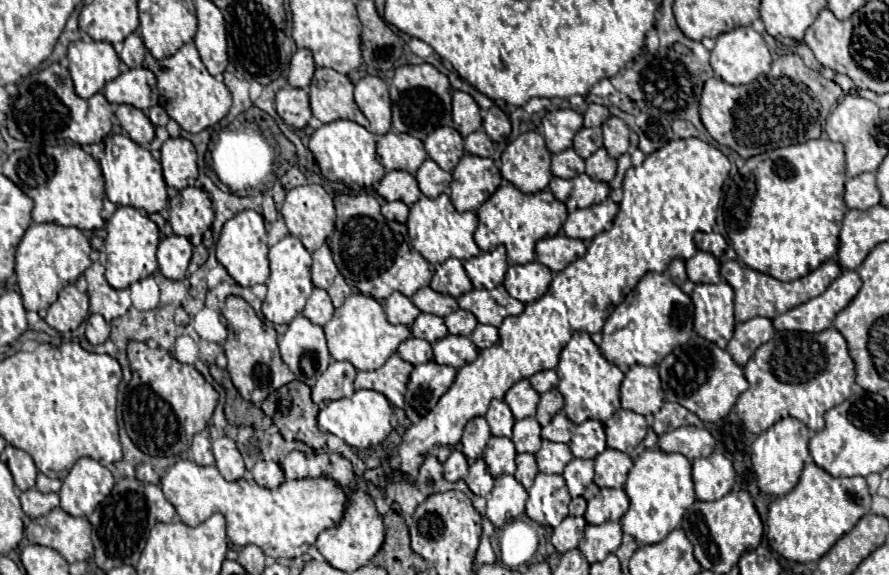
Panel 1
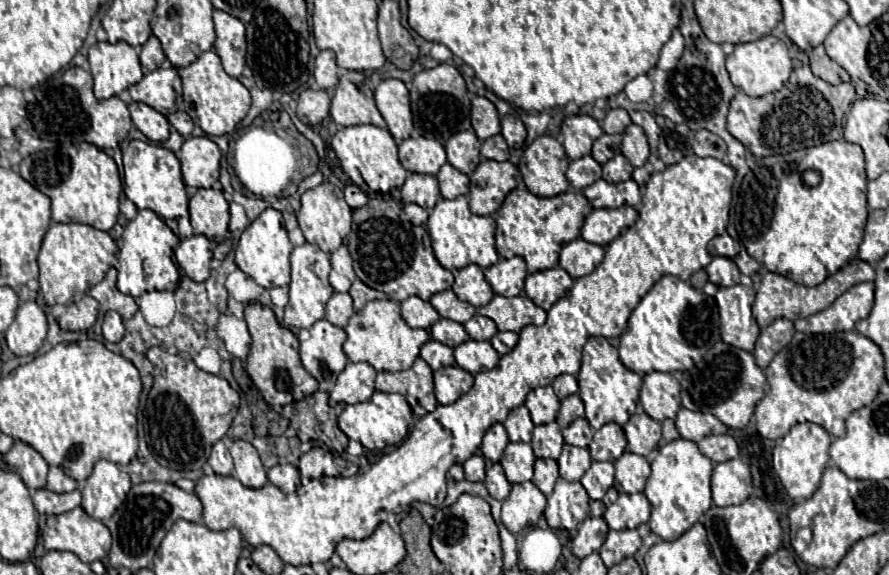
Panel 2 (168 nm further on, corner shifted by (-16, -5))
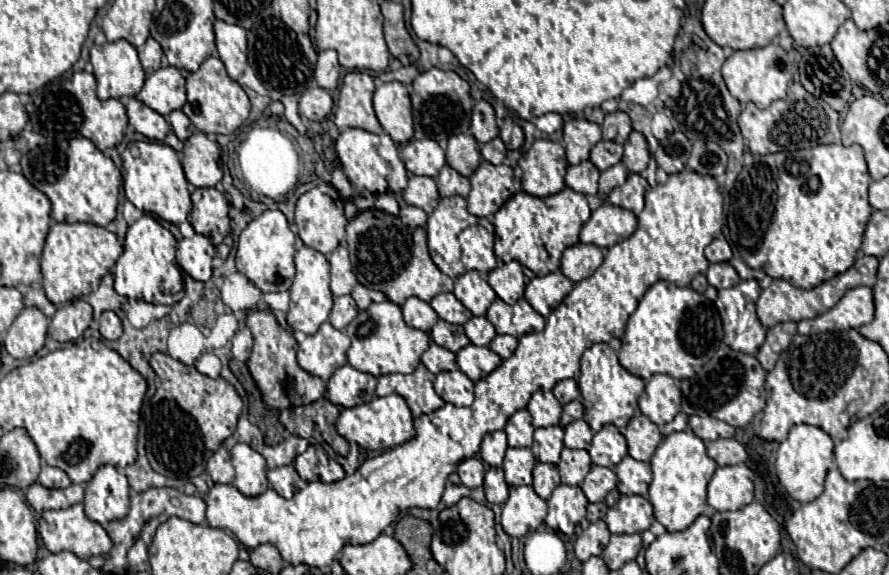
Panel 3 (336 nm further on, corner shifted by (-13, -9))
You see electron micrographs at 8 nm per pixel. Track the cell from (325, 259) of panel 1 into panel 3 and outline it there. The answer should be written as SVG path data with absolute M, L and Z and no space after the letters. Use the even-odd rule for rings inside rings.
M339 245L327 259L331 263L331 293L335 297L351 293L351 289L357 285L357 279L351 271L347 247Z

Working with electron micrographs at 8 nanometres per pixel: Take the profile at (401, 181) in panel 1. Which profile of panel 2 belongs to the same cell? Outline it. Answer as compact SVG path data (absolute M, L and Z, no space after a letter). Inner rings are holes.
M412 173L404 187L402 187L402 201L404 203L416 203L424 209L432 209L440 197L438 181L432 175L420 175Z

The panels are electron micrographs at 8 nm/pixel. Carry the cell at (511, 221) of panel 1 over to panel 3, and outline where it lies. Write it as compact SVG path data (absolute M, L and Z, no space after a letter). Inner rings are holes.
M569 187L549 197L533 197L525 191L519 191L493 215L497 237L495 253L505 263L519 261L535 275L553 273L559 269L561 253L579 241L579 231L588 221L589 213L591 209L585 201L585 195Z

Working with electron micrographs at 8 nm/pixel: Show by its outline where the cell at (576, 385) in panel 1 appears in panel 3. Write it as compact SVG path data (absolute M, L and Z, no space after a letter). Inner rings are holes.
M595 343L583 353L580 362L580 377L577 381L581 391L581 401L585 407L583 419L589 423L593 431L599 431L603 425L613 423L615 427L623 427L637 411L637 399L645 387L645 383L623 369L617 361L615 351L607 343Z

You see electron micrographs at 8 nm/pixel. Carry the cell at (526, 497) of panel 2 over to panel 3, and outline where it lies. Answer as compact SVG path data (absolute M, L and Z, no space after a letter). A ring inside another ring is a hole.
M511 487L509 499L503 505L501 525L509 537L523 537L535 531L547 515L547 503L533 487Z

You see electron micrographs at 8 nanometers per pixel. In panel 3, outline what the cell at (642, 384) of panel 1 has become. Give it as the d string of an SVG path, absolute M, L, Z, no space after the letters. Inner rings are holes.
M653 375L643 395L639 397L639 409L647 415L655 425L665 425L673 421L681 407L681 391L669 375Z

